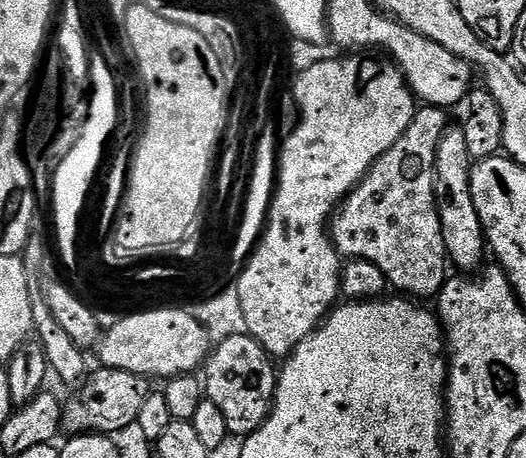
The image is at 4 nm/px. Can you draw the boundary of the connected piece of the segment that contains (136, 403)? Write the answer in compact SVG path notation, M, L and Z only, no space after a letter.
M101 367L94 370L80 388L70 394L73 396L69 400L64 400L61 409L61 431L69 437L86 433L116 436L116 431L125 431L136 424L139 409L143 409L143 401L147 401L150 394L150 380L127 373L123 369Z

